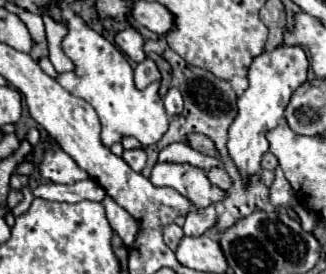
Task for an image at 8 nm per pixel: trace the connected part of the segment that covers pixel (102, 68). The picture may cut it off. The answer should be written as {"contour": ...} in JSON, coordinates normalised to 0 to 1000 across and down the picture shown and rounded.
{"contour":[[[218,58],[206,73],[206,131],[193,139],[193,190],[224,226],[224,255],[181,270],[175,299],[218,343],[267,365],[304,416],[316,482],[310,526],[340,540],[353,518],[371,518],[383,496],[420,504],[439,533],[475,526],[512,482],[518,438],[500,409],[500,365],[488,350],[488,299],[457,307],[439,328],[396,343],[396,299],[408,299],[408,248],[390,226],[383,197],[322,146],[310,124],[279,109],[248,58]]]}

